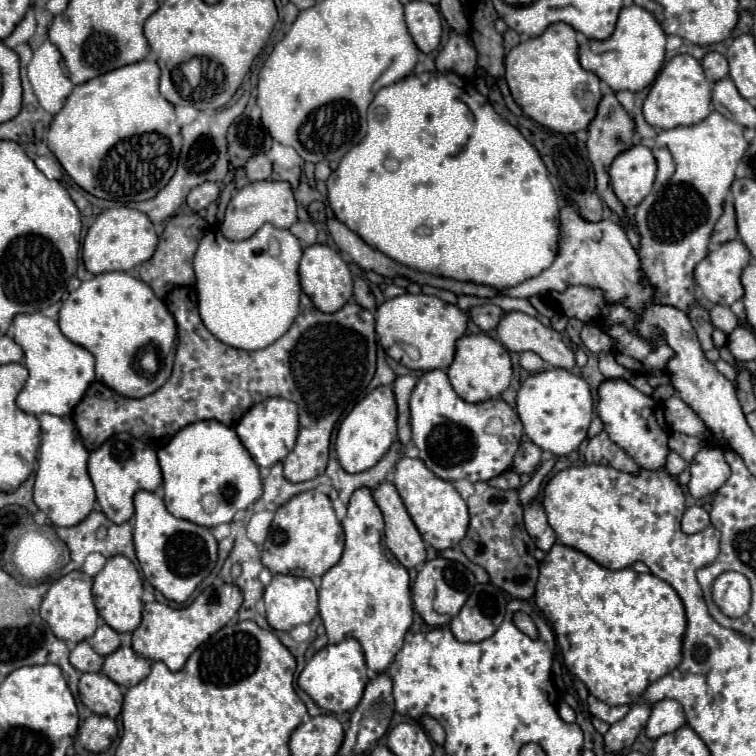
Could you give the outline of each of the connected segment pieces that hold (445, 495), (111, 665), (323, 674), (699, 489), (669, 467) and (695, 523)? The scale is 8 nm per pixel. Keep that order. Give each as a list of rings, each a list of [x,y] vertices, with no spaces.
[[[404,456],[394,468],[394,486],[402,496],[404,506],[426,544],[436,550],[458,546],[458,542],[466,536],[468,530],[468,508],[464,498],[456,492],[450,482],[438,478],[432,470],[424,466],[422,460]]]
[[[120,646],[114,654],[104,660],[102,674],[106,674],[118,686],[130,688],[148,676],[150,664],[150,660],[136,654],[130,646]]]
[[[352,638],[342,640],[340,644],[326,644],[304,666],[298,676],[298,686],[326,712],[340,714],[356,708],[366,686],[366,664],[360,644]]]
[[[704,446],[690,464],[692,480],[688,490],[694,498],[706,498],[718,492],[718,488],[728,480],[730,466],[724,460],[724,452],[714,446]]]
[[[670,452],[670,454],[668,454],[668,462],[666,462],[666,472],[668,472],[670,476],[678,476],[684,468],[686,468],[686,462],[684,462],[682,458],[678,458],[676,452]]]
[[[692,506],[684,512],[684,518],[682,518],[682,530],[686,534],[696,534],[696,532],[702,532],[704,528],[710,526],[710,516],[708,512],[702,508],[702,506]]]

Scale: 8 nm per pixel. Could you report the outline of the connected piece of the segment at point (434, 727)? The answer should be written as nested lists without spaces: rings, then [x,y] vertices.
[[[422,716],[422,718],[420,718],[420,724],[424,726],[424,730],[428,732],[428,736],[430,736],[434,742],[444,744],[446,732],[444,732],[444,728],[442,728],[442,726],[432,718],[432,716]]]

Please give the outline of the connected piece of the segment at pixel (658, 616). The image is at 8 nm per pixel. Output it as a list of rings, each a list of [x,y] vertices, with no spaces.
[[[554,544],[540,562],[536,606],[552,626],[568,670],[586,684],[590,694],[610,706],[640,700],[652,682],[672,672],[682,660],[682,640],[686,632],[684,604],[678,592],[654,574],[638,574],[632,568],[608,570],[574,548]]]

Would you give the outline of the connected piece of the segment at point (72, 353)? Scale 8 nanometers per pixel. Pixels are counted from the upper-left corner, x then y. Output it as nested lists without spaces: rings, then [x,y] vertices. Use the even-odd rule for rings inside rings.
[[[52,304],[50,308],[32,314],[20,314],[14,318],[14,341],[24,350],[24,366],[30,376],[16,398],[16,406],[26,414],[54,414],[68,416],[74,406],[84,398],[86,388],[94,382],[94,356],[72,344],[58,325],[58,308],[60,304]]]

